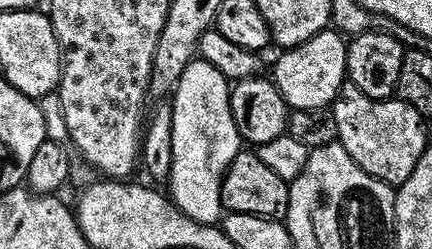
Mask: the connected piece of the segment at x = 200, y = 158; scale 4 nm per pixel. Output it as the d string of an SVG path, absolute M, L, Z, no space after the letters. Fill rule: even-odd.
M194 57L183 69L181 79L171 92L171 106L173 116L171 117L171 169L167 180L168 198L187 217L191 217L200 223L217 223L222 218L223 208L221 205L221 178L231 165L237 152L242 150L243 140L235 121L231 117L231 101L229 93L231 90L230 80L215 69L206 59Z

